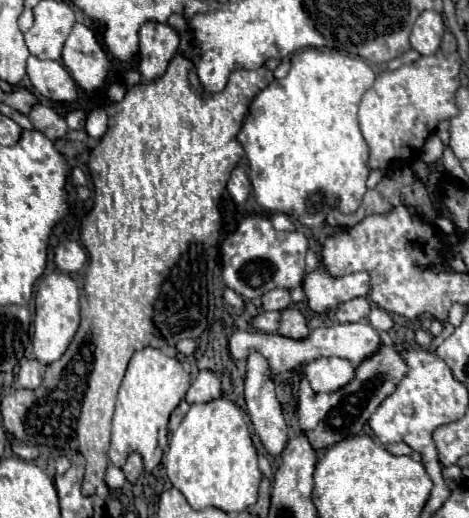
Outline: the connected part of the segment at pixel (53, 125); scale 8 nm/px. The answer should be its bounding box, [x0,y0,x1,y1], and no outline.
[28,104,68,140]

